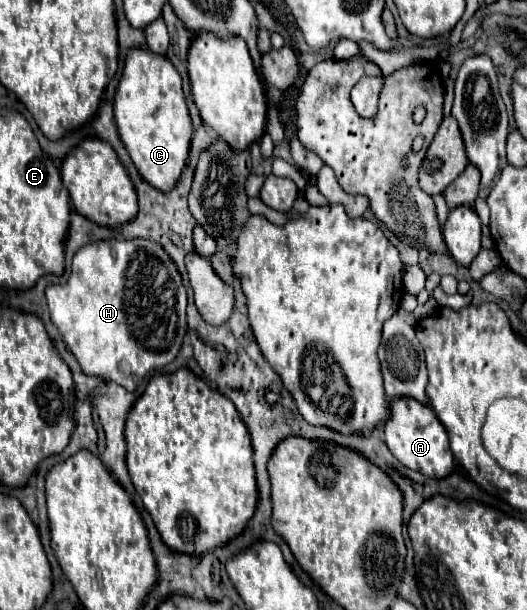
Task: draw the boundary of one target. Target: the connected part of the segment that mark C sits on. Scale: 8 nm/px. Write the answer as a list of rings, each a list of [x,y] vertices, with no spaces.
[[[146,48],[130,50],[114,96],[114,118],[120,138],[140,176],[156,190],[172,190],[186,168],[192,142],[192,122],[180,74],[168,58]]]

